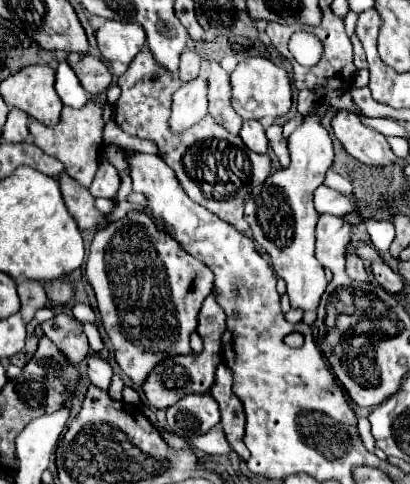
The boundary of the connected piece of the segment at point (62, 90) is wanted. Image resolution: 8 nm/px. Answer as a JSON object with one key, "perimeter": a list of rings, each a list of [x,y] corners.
{"perimeter":[[[63,52],[59,56],[59,66],[57,66],[57,82],[55,82],[55,90],[59,94],[59,98],[63,100],[65,106],[71,108],[81,108],[87,104],[89,94],[81,88],[73,68],[67,64],[67,54]]]}

